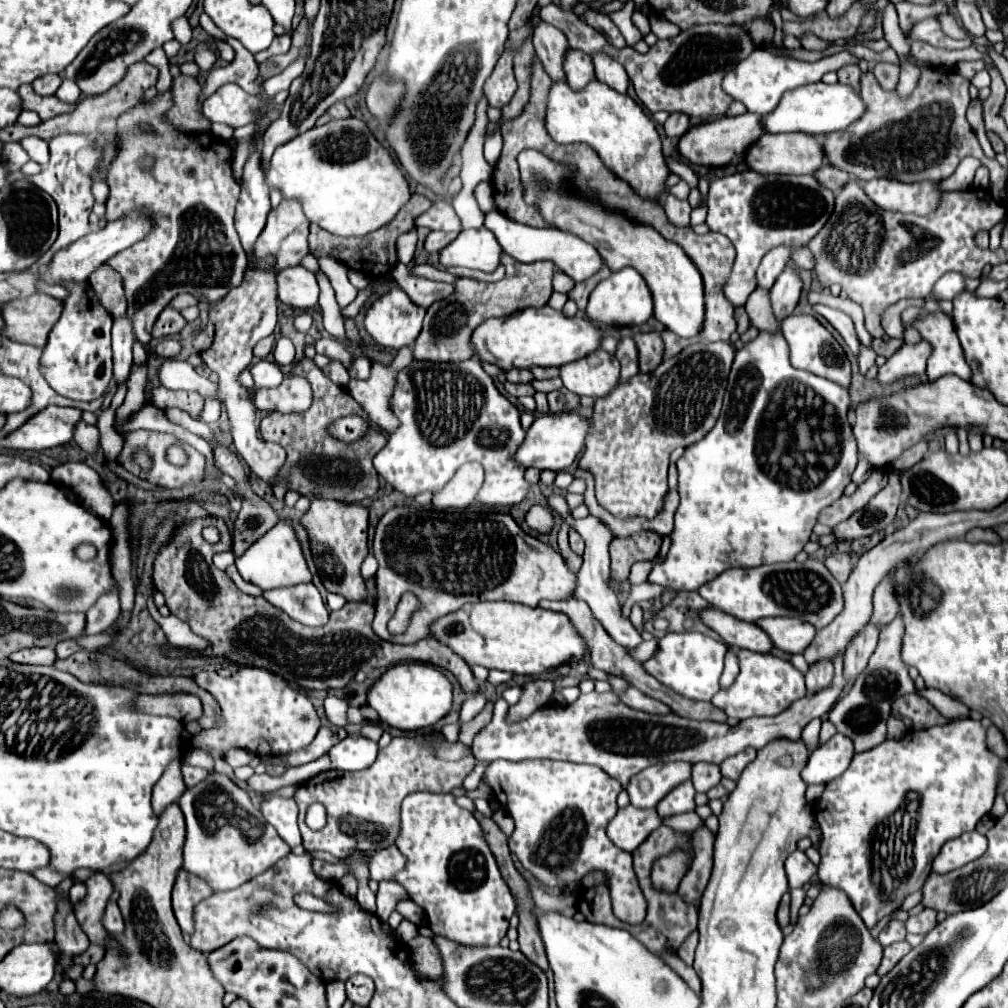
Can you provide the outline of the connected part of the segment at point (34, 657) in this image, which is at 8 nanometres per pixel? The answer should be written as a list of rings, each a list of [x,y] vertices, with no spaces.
[[[26,648],[18,650],[10,656],[10,660],[20,662],[20,664],[44,664],[52,666],[56,662],[56,652],[54,648]]]

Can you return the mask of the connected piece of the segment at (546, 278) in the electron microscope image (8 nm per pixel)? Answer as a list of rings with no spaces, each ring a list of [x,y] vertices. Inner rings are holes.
[[[504,254],[502,264],[506,266],[506,276],[500,282],[476,282],[472,278],[458,278],[454,284],[456,290],[452,296],[434,302],[424,318],[424,328],[416,338],[412,348],[414,360],[430,360],[430,362],[464,362],[472,358],[470,336],[474,328],[486,320],[488,316],[510,316],[524,308],[540,308],[548,302],[552,294],[552,262],[532,262],[522,264],[512,256]]]

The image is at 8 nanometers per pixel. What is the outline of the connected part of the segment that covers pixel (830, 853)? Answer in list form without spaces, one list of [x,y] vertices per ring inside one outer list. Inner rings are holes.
[[[960,720],[928,730],[908,730],[900,740],[884,740],[868,752],[854,754],[850,768],[836,780],[828,782],[822,800],[816,802],[816,820],[822,830],[818,844],[822,856],[818,878],[826,886],[842,888],[852,900],[856,912],[862,916],[864,924],[872,930],[884,916],[896,912],[908,894],[924,886],[932,860],[938,856],[940,848],[948,840],[976,830],[980,818],[992,810],[998,770],[1000,758],[986,748],[986,730],[976,720]],[[908,810],[914,812],[910,816],[914,832],[908,830]],[[908,840],[912,842],[910,872]]]

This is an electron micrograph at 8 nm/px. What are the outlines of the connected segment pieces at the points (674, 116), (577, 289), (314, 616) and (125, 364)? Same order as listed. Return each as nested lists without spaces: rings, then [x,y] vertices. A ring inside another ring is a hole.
[[[672,112],[664,122],[664,130],[668,136],[680,138],[688,128],[690,128],[690,116],[684,112]]]
[[[604,264],[604,266],[602,266],[602,270],[600,270],[596,276],[592,276],[592,278],[590,278],[590,280],[586,280],[586,282],[576,284],[576,286],[568,292],[568,298],[576,302],[576,306],[578,306],[578,312],[580,312],[580,314],[584,312],[586,302],[588,302],[588,296],[590,296],[590,292],[594,290],[594,286],[596,286],[602,278],[606,278],[606,276],[608,276],[608,268],[606,268],[606,264]]]
[[[298,584],[298,588],[282,588],[266,592],[264,598],[282,608],[292,620],[318,628],[328,622],[328,610],[314,584]]]
[[[122,316],[112,326],[112,352],[114,352],[114,380],[118,386],[124,384],[124,380],[130,374],[132,368],[132,342],[134,332],[128,316]]]

